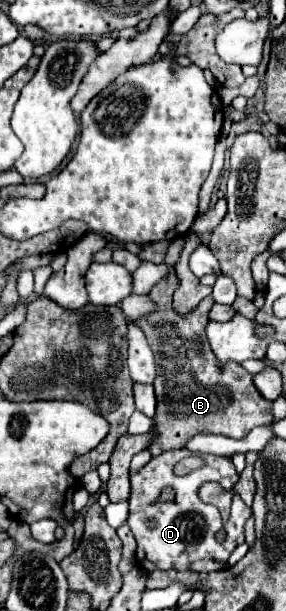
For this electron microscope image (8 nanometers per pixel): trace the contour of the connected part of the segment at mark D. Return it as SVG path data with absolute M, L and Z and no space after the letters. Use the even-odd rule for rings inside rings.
M186 448L180 450L170 450L160 454L158 458L152 458L138 474L132 474L132 494L130 494L130 514L128 514L128 526L138 542L136 550L136 560L138 564L146 570L180 570L186 572L190 570L190 564L196 560L218 560L226 562L236 546L244 542L244 522L252 516L252 508L242 502L242 498L234 492L232 496L232 506L230 506L230 518L224 522L222 514L216 506L200 506L198 500L198 488L202 482L212 480L220 482L224 490L234 492L234 486L238 482L238 472L232 464L230 458L226 456L214 456L214 454L200 454L200 452L190 452ZM188 456L200 456L206 460L206 464L198 470L192 470L184 476L178 476L174 472L176 464L182 458ZM164 488L174 488L176 498L170 502L162 502L160 494ZM224 528L226 530L226 542L216 542L214 534Z

